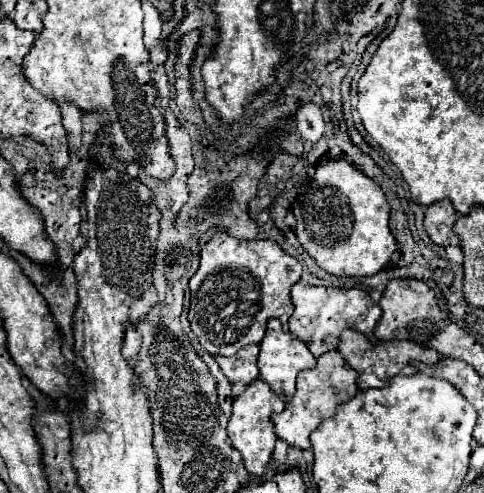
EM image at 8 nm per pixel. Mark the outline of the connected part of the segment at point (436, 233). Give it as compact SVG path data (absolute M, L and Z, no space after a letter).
M444 199L444 201L438 201L426 209L424 229L436 245L442 245L442 247L458 245L460 241L452 231L454 221L456 221L456 211L454 211L452 203L448 199Z

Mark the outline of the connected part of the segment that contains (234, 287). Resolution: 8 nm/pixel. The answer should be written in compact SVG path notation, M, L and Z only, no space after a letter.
M216 231L200 251L200 269L190 279L190 329L202 349L210 355L236 355L242 347L260 343L270 317L280 319L288 329L292 315L290 289L300 281L302 265L288 255L274 239L242 241L224 231Z

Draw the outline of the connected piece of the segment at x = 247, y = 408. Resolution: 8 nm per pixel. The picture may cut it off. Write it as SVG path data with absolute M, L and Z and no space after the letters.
M256 379L254 383L250 383L246 387L246 391L234 399L232 417L228 421L228 437L234 445L234 449L238 449L242 453L244 467L250 475L260 477L264 473L266 465L270 463L274 443L276 443L274 427L272 427L272 415L282 411L284 405L286 405L286 401L282 397L278 397L276 393L272 393L270 387L262 379Z

